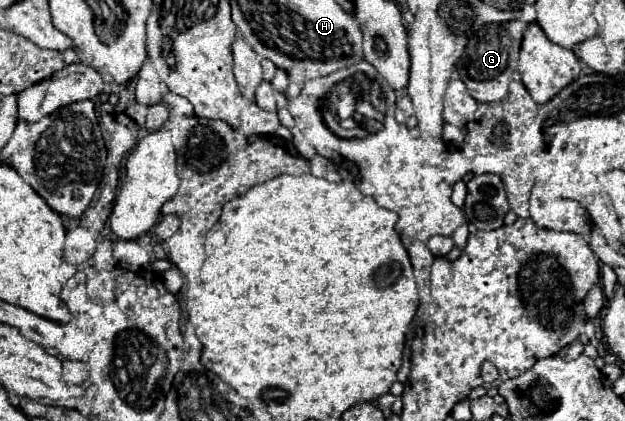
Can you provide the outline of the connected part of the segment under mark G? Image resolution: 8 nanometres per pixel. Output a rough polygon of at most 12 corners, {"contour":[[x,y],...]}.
{"contour":[[528,22],[486,24],[454,72],[474,100],[506,98]]}

